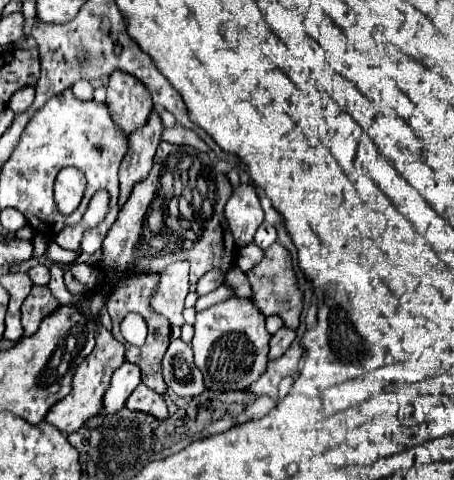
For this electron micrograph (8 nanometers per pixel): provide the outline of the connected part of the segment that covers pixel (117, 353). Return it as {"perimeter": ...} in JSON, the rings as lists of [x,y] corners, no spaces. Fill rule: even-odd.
{"perimeter":[[[97,323],[97,331],[95,331],[95,349],[91,351],[91,355],[77,367],[77,373],[73,375],[73,385],[71,385],[71,393],[67,397],[63,397],[61,401],[57,401],[53,405],[53,409],[45,415],[45,421],[51,423],[53,427],[57,427],[61,433],[69,435],[73,431],[77,431],[89,417],[97,415],[103,409],[103,395],[109,387],[111,375],[117,367],[121,367],[125,363],[123,359],[123,345],[115,341],[115,337],[111,335],[111,331],[103,329],[101,323]]]}

